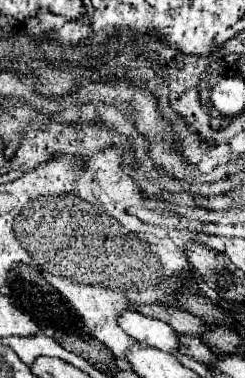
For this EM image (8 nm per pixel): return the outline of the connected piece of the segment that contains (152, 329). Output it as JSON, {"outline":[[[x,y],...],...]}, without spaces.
{"outline":[[[123,312],[119,324],[131,338],[145,346],[153,346],[165,352],[177,350],[177,332],[161,320],[149,318],[141,312]]]}

